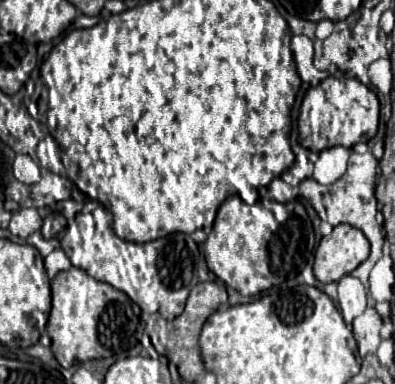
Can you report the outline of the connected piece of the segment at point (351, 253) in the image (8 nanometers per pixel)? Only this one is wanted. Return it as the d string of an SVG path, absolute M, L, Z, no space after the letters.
M341 225L319 241L313 273L321 283L333 283L357 269L367 257L369 241L365 235L361 235L355 227Z

